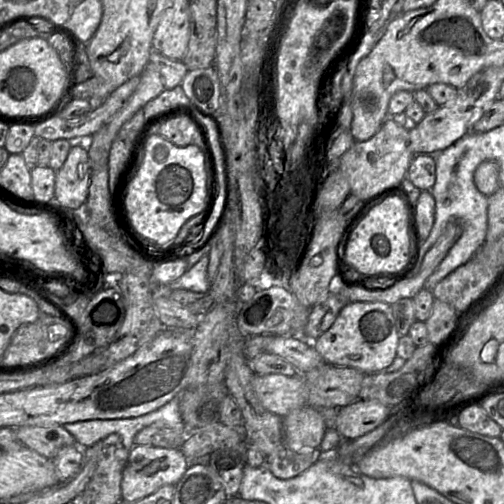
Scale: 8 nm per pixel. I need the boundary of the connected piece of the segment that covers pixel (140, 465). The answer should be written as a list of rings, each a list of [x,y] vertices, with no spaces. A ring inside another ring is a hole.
[[[137,446],[130,450],[121,482],[122,501],[135,502],[155,493],[164,485],[176,485],[190,466],[181,449]]]

